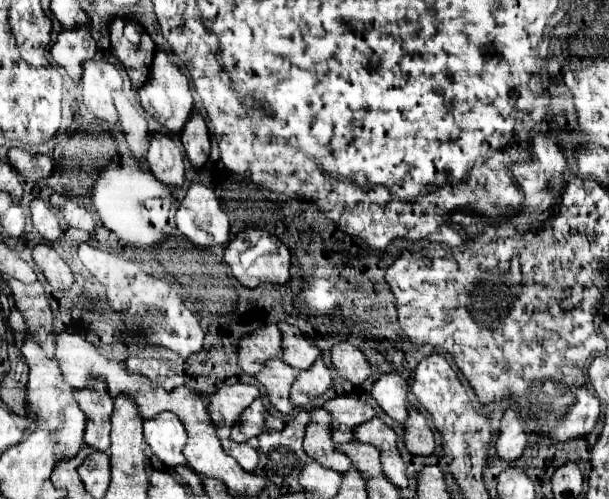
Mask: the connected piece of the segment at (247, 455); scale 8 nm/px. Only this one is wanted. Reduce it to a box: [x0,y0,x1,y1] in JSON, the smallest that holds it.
[221,438,257,472]

